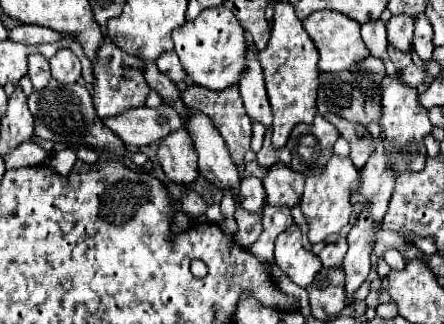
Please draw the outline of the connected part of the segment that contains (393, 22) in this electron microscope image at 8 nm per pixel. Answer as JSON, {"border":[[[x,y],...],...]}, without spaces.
{"border":[[[391,16],[391,20],[387,22],[387,40],[395,50],[409,52],[413,40],[413,18]]]}

